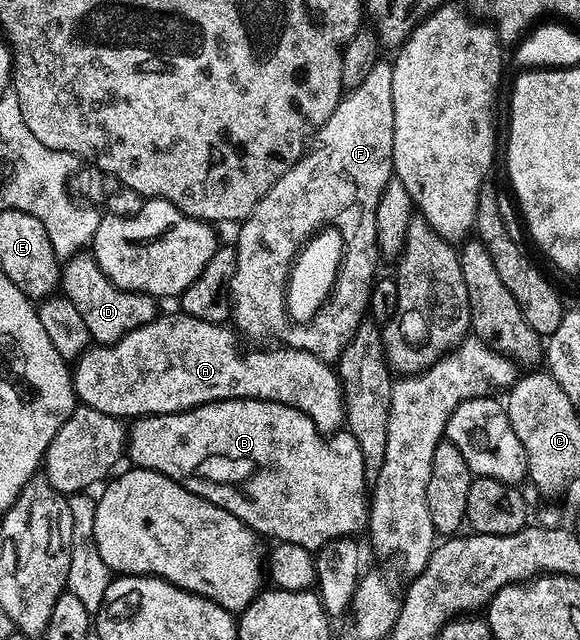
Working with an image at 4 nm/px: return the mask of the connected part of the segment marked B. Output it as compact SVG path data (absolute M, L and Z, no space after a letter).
M219 399L216 403L203 403L197 407L192 407L189 411L179 411L176 415L141 415L131 420L132 428L129 426L126 431L126 455L129 455L133 460L131 461L137 467L145 467L147 471L157 471L166 477L170 477L175 483L181 483L184 488L190 493L194 493L198 497L202 497L206 501L210 501L214 505L218 505L222 509L226 509L226 513L234 513L234 517L238 517L238 521L242 521L257 535L267 537L269 535L272 541L279 541L282 543L293 543L294 545L302 545L313 553L320 550L320 546L328 539L339 537L352 537L357 533L355 531L363 532L368 522L368 507L366 506L366 480L364 477L364 466L362 465L362 449L358 449L358 441L354 441L354 437L346 429L341 429L335 433L329 434L325 437L321 431L314 425L314 421L309 415L304 415L297 409L297 407L287 407L281 403L275 403L269 399Z

